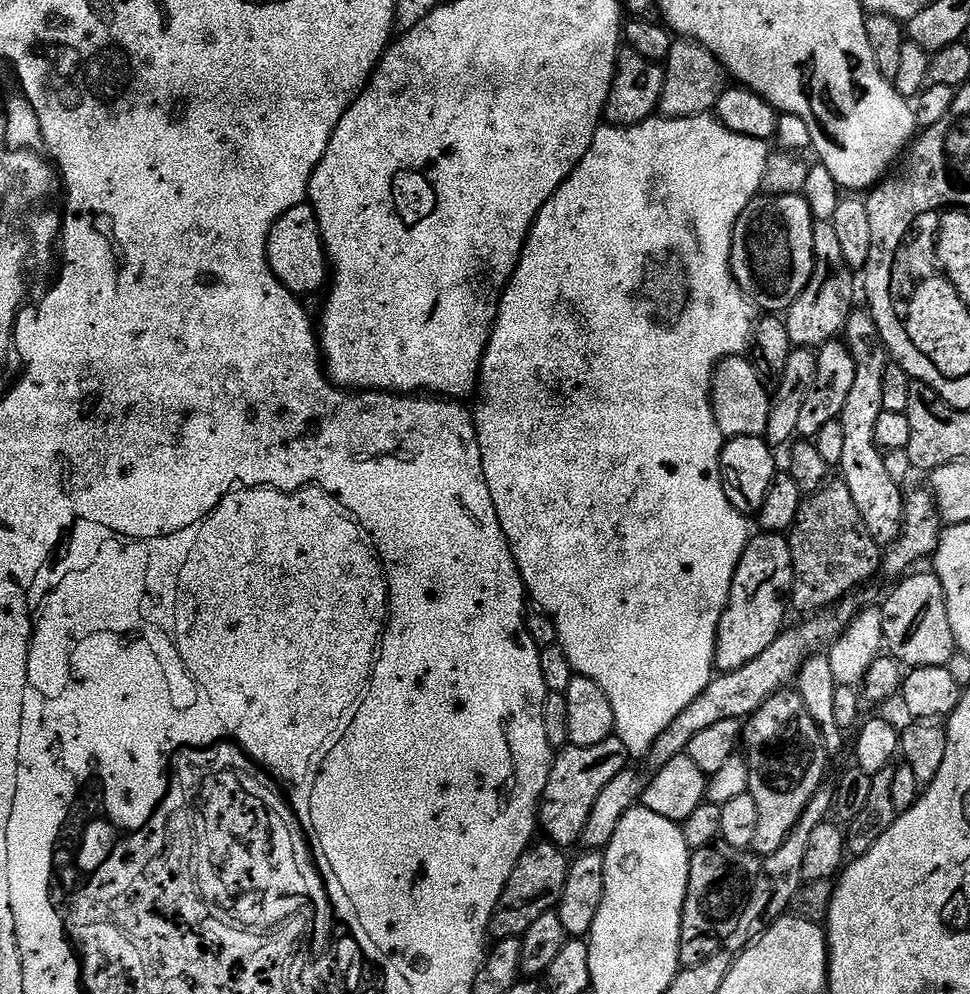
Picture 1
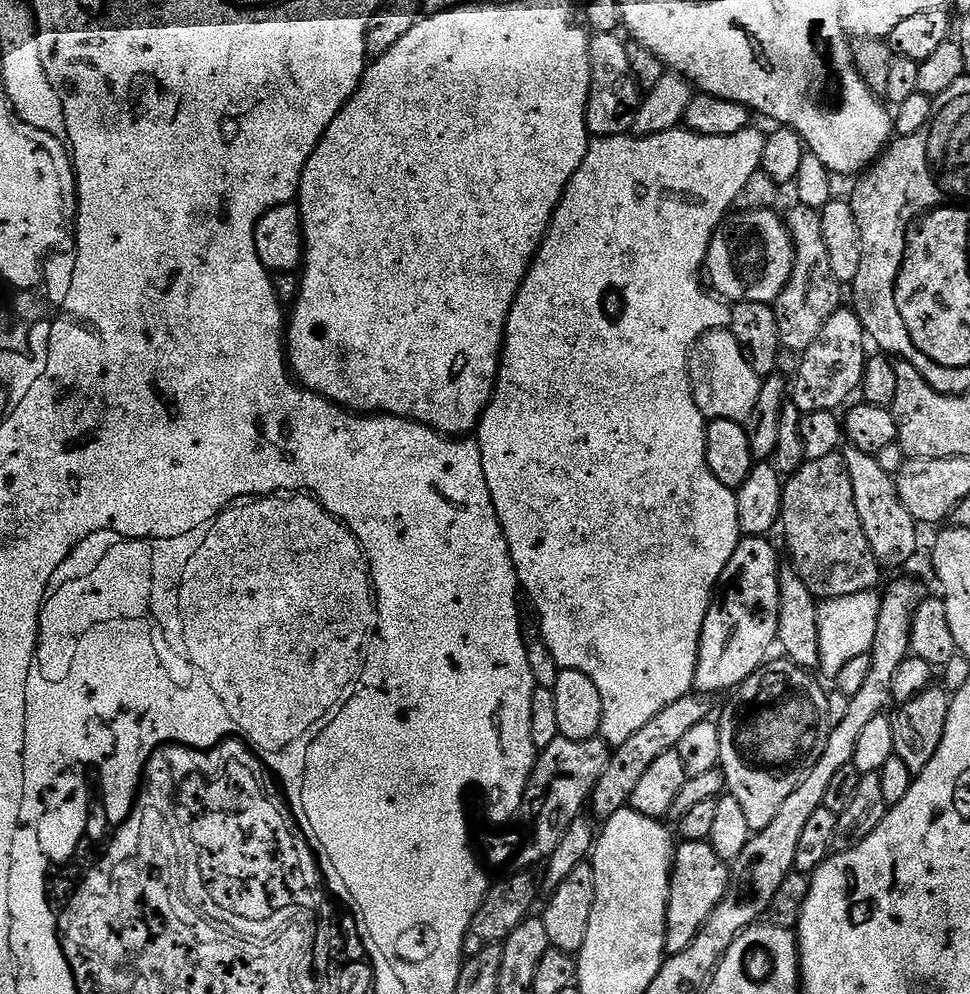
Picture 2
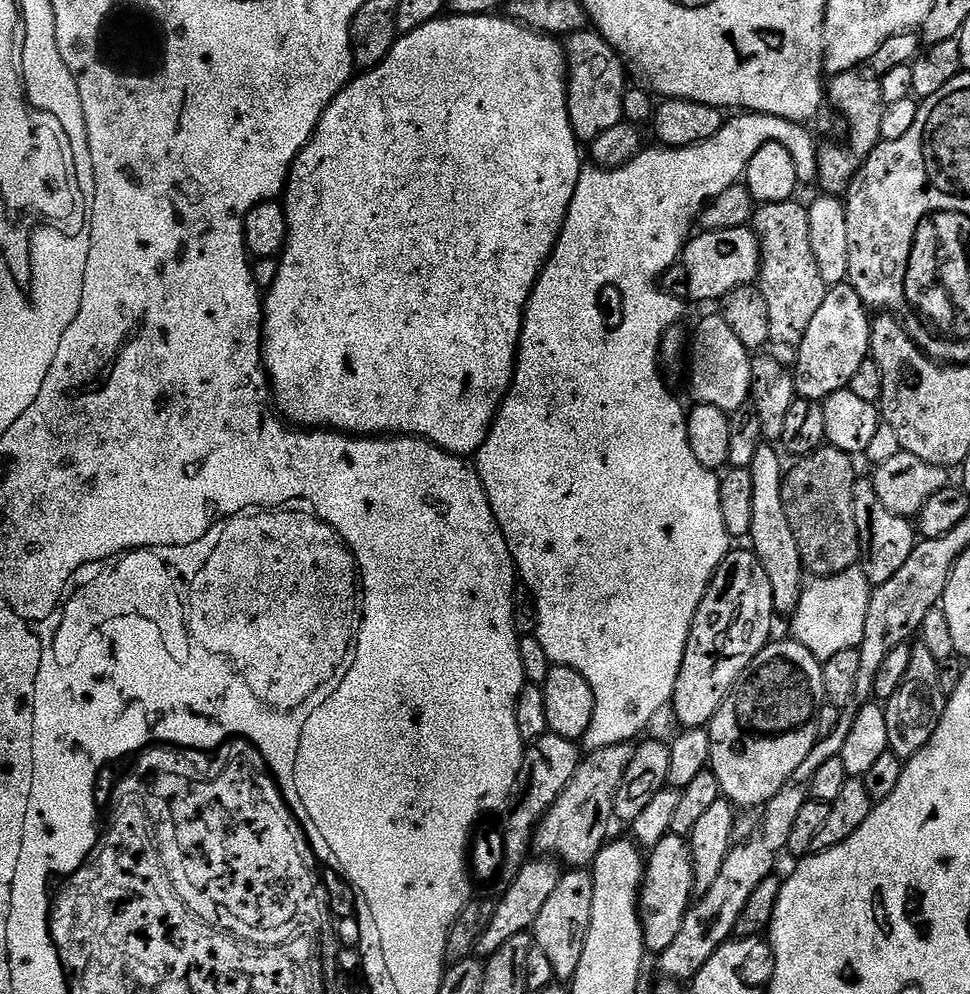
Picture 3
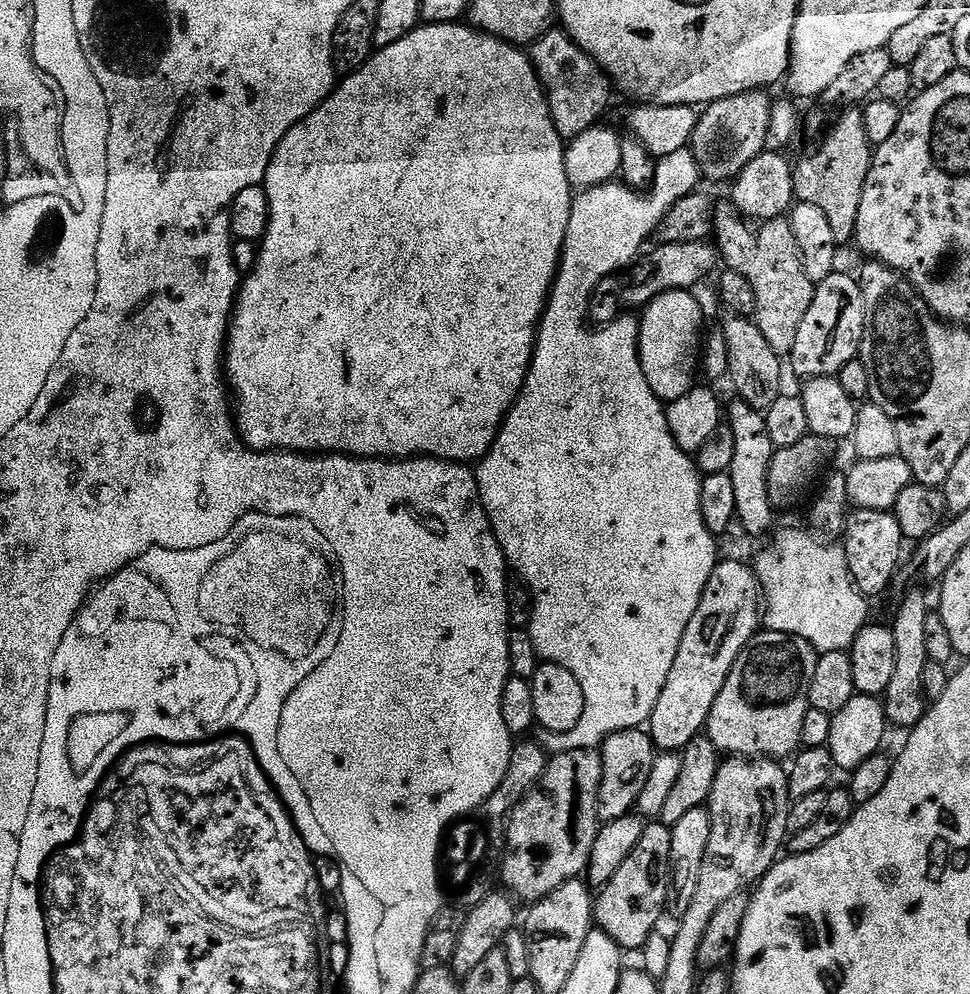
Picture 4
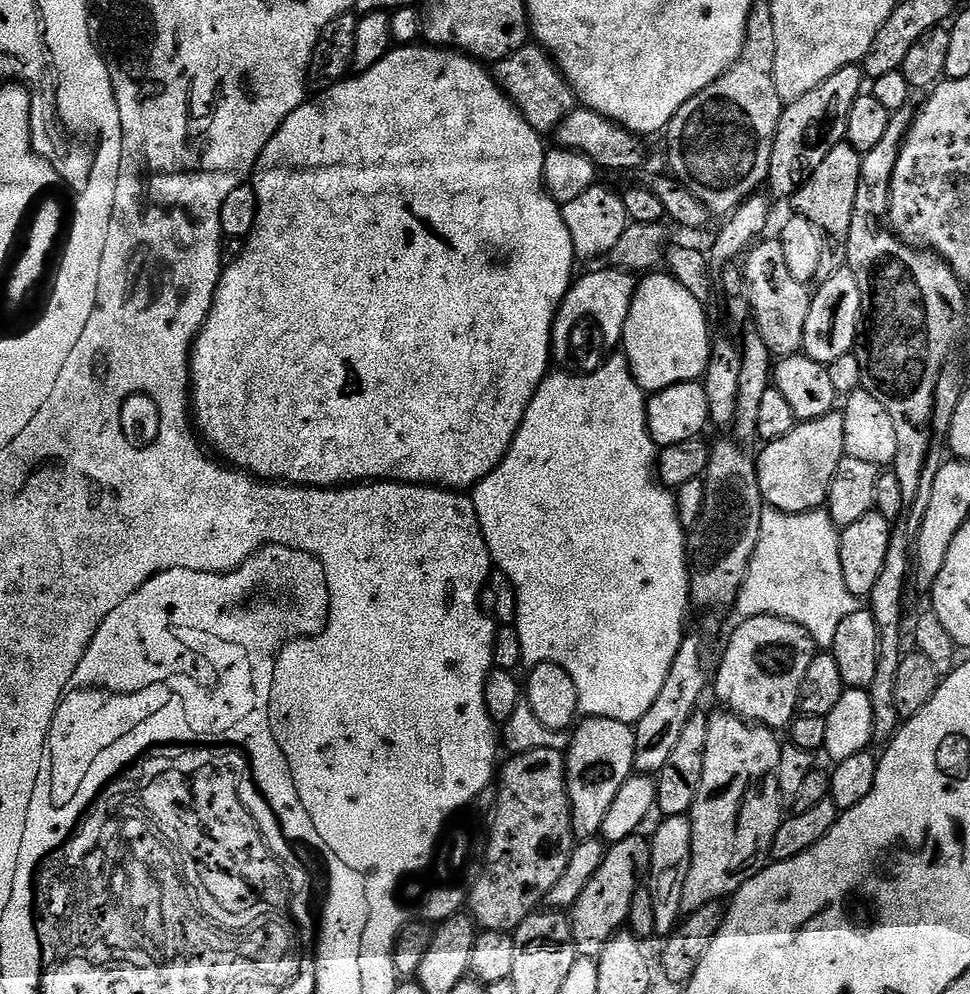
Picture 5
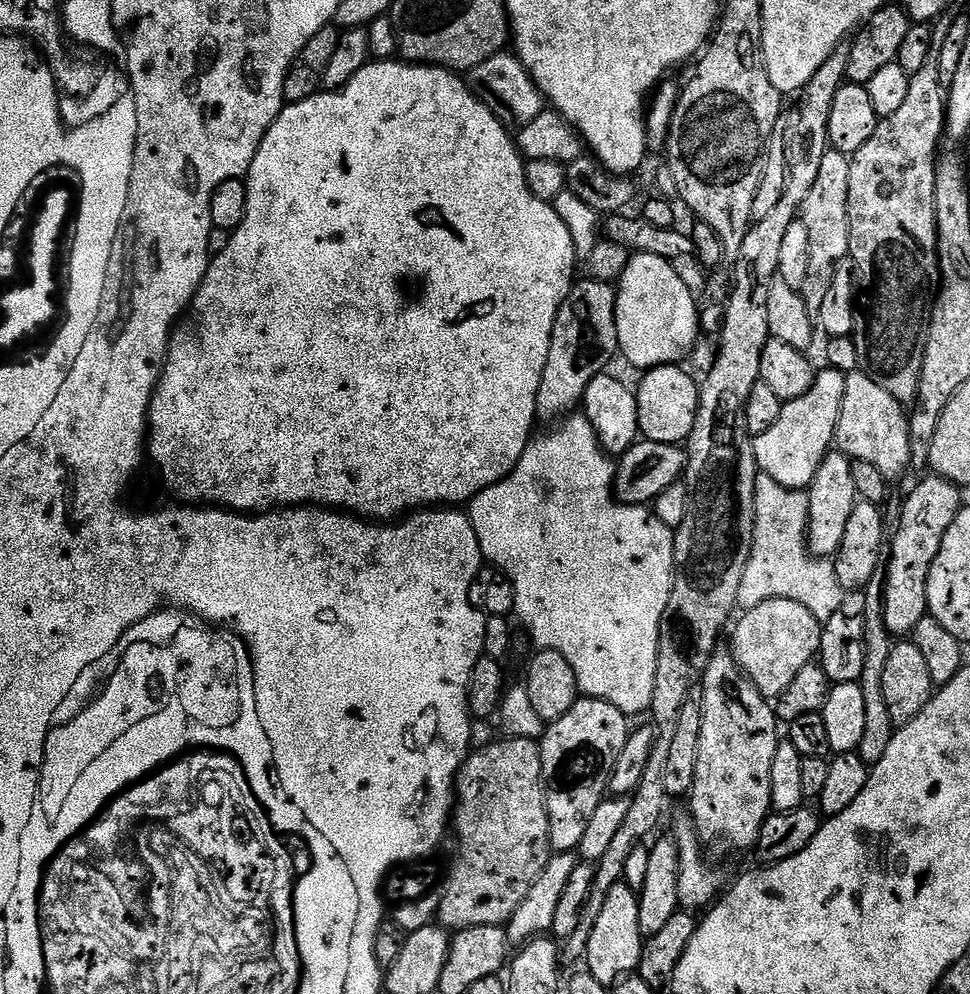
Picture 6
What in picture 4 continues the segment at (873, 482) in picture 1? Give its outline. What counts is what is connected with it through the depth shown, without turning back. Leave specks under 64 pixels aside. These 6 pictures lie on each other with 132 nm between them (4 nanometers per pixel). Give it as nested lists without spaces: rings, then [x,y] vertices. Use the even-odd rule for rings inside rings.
[[[856,510],[848,517],[848,525],[844,527],[842,547],[846,554],[846,562],[850,566],[852,580],[859,588],[860,593],[866,598],[880,596],[892,584],[892,575],[900,564],[900,551],[906,547],[902,534],[902,526],[898,526],[898,518],[892,512],[882,510]]]

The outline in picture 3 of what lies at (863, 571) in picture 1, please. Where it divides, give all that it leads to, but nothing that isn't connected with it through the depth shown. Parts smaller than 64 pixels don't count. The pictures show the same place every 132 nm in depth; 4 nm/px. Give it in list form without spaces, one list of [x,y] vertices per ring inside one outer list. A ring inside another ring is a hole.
[[[821,446],[817,452],[797,459],[796,464],[787,469],[782,482],[782,506],[786,506],[786,518],[790,522],[790,530],[794,530],[794,538],[798,542],[798,554],[802,554],[805,573],[813,577],[836,576],[847,568],[857,567],[860,560],[860,539],[858,526],[854,518],[854,490],[858,473],[854,458],[849,452],[843,452],[831,446]]]

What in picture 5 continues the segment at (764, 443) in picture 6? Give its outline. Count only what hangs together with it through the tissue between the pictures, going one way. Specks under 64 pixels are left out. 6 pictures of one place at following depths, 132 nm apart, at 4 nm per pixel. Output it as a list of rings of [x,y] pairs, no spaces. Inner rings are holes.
[[[833,410],[820,419],[801,421],[790,434],[764,448],[757,455],[756,473],[765,503],[784,513],[817,511],[827,503],[838,463],[846,455],[844,415]]]

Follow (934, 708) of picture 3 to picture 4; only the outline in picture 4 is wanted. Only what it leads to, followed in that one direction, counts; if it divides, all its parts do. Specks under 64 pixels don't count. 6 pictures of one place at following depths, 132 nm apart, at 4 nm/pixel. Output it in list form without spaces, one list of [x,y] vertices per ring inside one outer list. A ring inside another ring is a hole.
[[[908,592],[896,617],[890,620],[890,627],[894,634],[895,665],[894,675],[890,686],[882,697],[884,714],[893,729],[904,728],[911,730],[924,717],[926,711],[926,697],[922,674],[926,674],[929,658],[926,654],[926,618],[930,615],[928,600],[920,592]]]

